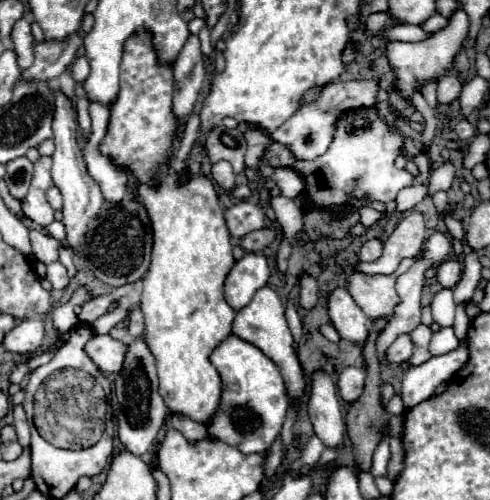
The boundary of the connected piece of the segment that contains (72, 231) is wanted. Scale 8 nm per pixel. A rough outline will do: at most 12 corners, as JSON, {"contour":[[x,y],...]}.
{"contour":[[56,90],[52,180],[66,244],[80,254],[104,204],[76,140],[74,106]]}

